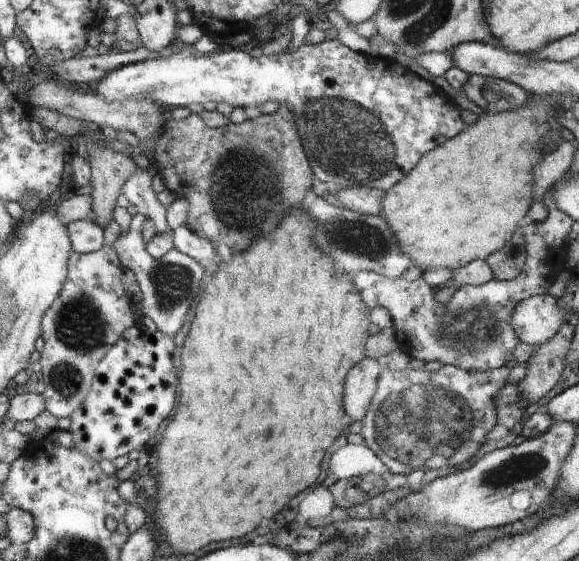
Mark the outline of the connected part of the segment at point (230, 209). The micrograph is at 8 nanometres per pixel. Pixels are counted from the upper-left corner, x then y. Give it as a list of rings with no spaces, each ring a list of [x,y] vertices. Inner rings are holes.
[[[279,106],[275,113],[262,114],[256,120],[245,120],[241,124],[229,123],[221,128],[210,128],[203,124],[199,114],[191,113],[187,118],[176,121],[170,115],[170,109],[161,109],[161,124],[155,134],[149,138],[139,139],[137,146],[130,146],[110,133],[103,131],[97,124],[81,121],[63,114],[57,114],[53,110],[42,107],[30,107],[30,117],[39,123],[43,129],[53,130],[57,136],[65,136],[69,139],[73,136],[83,136],[86,138],[101,138],[105,140],[104,146],[113,152],[125,154],[127,158],[135,156],[146,157],[149,160],[150,170],[156,172],[163,178],[165,190],[173,192],[177,199],[187,200],[189,210],[187,210],[187,220],[193,230],[203,232],[213,248],[217,248],[219,243],[227,245],[232,254],[245,252],[257,242],[257,236],[267,234],[271,230],[284,222],[285,216],[289,212],[300,208],[309,190],[312,190],[314,175],[311,166],[305,157],[303,143],[296,132],[296,122],[293,114],[289,112],[289,106]]]

